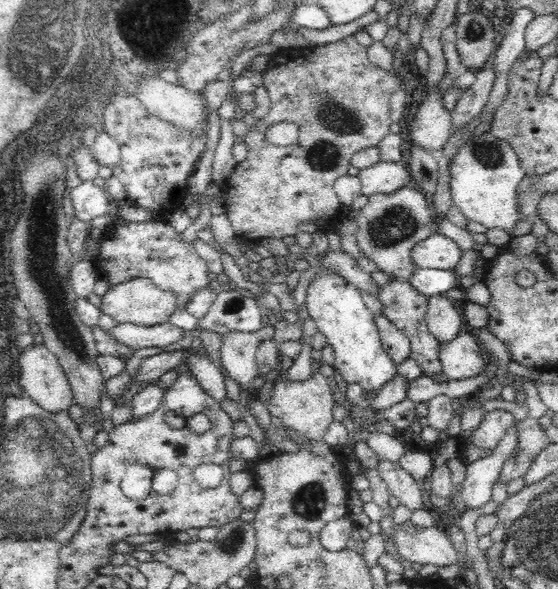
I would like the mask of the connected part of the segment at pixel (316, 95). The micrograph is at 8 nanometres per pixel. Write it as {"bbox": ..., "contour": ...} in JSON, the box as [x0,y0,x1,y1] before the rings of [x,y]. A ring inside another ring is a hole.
{"bbox":[222,35,404,243],"contour":[[[350,35],[338,43],[328,43],[312,49],[281,49],[269,59],[263,75],[263,85],[271,101],[270,109],[243,136],[243,144],[248,148],[246,159],[236,164],[234,172],[222,187],[225,215],[232,229],[238,238],[256,243],[265,237],[295,236],[300,233],[298,225],[302,221],[315,223],[318,229],[324,231],[335,228],[345,217],[340,215],[340,200],[333,185],[338,177],[348,175],[350,159],[356,151],[376,147],[390,132],[390,97],[396,91],[404,89],[402,79],[392,71],[380,69],[371,63],[367,58],[366,47],[357,43],[354,35]],[[282,122],[298,126],[298,139],[292,145],[274,146],[266,140],[264,133],[274,123]]]}

